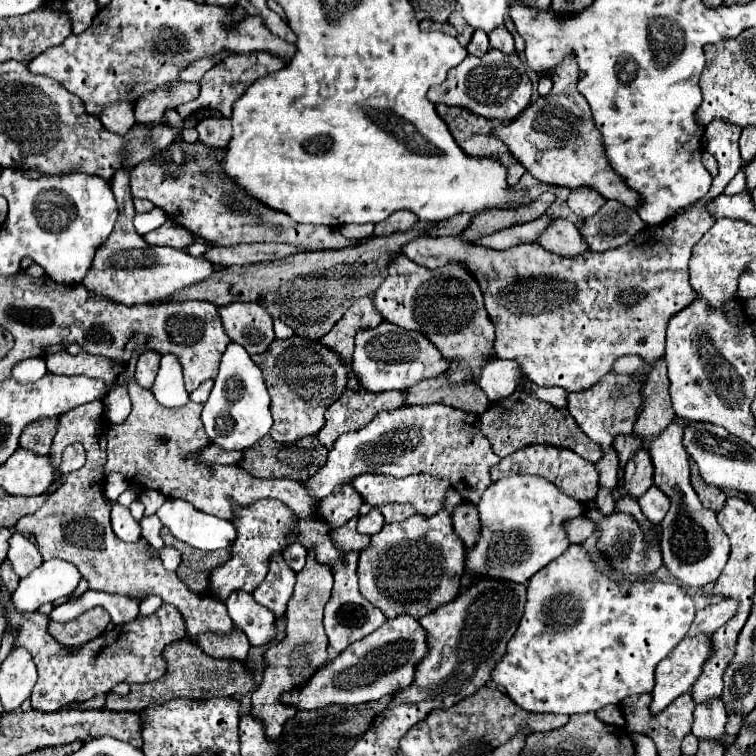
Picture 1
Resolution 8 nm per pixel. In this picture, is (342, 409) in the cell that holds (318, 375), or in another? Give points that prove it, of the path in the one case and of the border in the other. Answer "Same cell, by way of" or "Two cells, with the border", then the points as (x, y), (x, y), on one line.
Two cells, with the border (316, 435), (325, 425), (324, 413), (326, 409), (346, 391)

